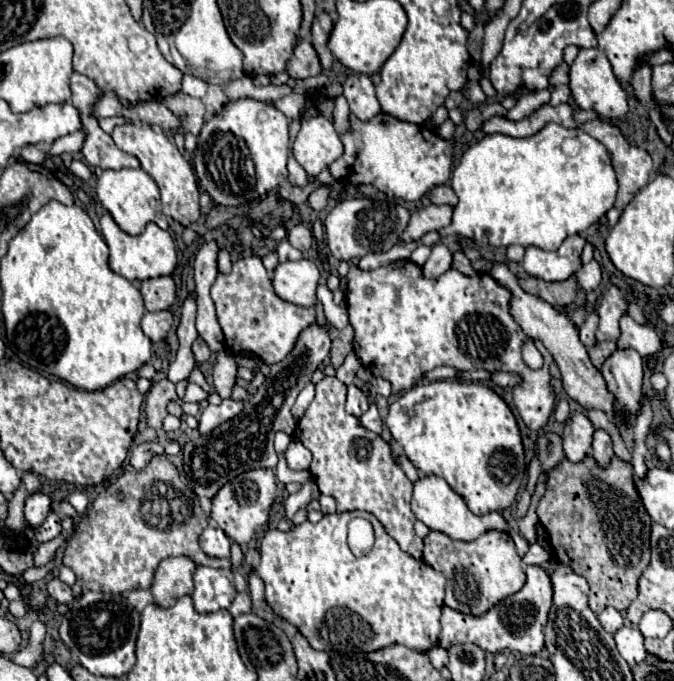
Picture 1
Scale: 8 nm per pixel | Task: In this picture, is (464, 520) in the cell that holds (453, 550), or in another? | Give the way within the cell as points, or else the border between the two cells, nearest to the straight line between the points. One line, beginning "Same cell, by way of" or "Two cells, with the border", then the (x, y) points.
Two cells, with the border (431, 531), (442, 532), (442, 534), (449, 536), (452, 540), (468, 543), (477, 540), (486, 532), (497, 530), (506, 532), (515, 542)

